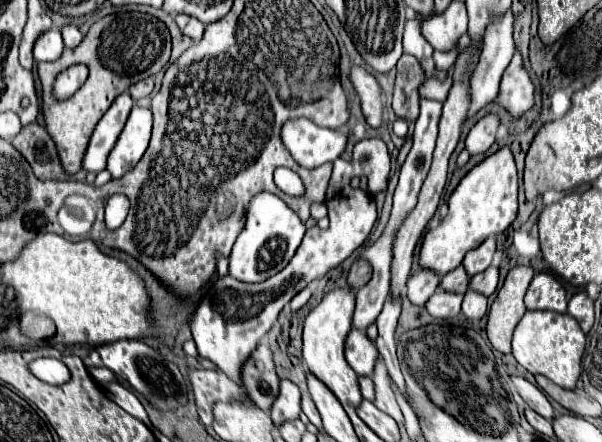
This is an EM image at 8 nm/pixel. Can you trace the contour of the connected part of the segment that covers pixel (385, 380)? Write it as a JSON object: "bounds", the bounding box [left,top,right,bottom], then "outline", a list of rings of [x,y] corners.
{"bounds":[373,358,403,426],"outline":[[[379,358],[377,366],[375,366],[375,376],[373,376],[373,382],[375,382],[375,392],[377,392],[377,398],[375,398],[375,406],[379,406],[379,410],[383,410],[385,414],[389,414],[399,426],[403,424],[403,414],[397,406],[397,400],[391,392],[391,386],[389,386],[389,374],[387,374],[387,368],[385,368],[385,362]]]}

